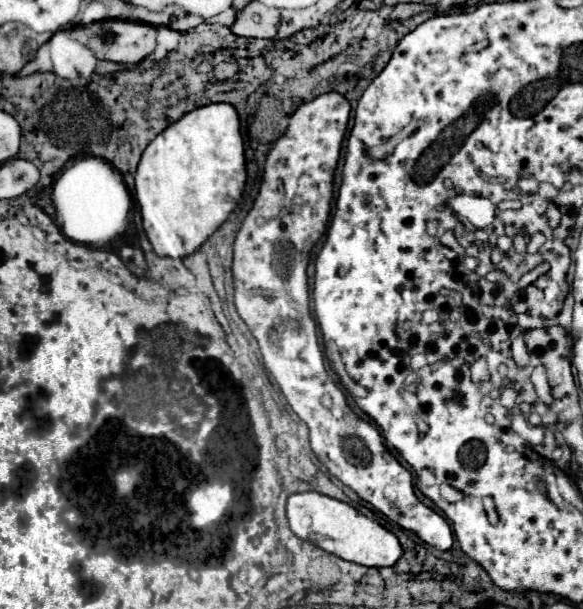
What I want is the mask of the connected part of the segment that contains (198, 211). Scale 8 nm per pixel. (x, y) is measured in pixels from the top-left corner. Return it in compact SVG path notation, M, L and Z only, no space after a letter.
M211 103L183 115L179 121L159 133L143 151L135 173L135 197L141 207L145 233L159 257L185 259L193 255L227 221L241 201L247 183L247 167L239 127L239 115L233 105Z

